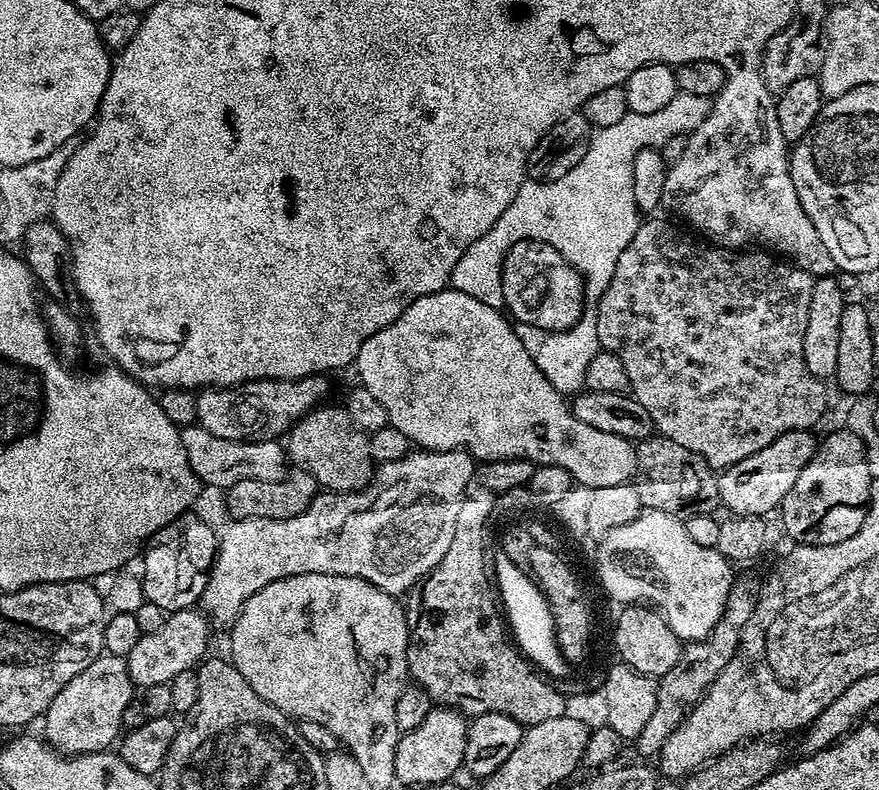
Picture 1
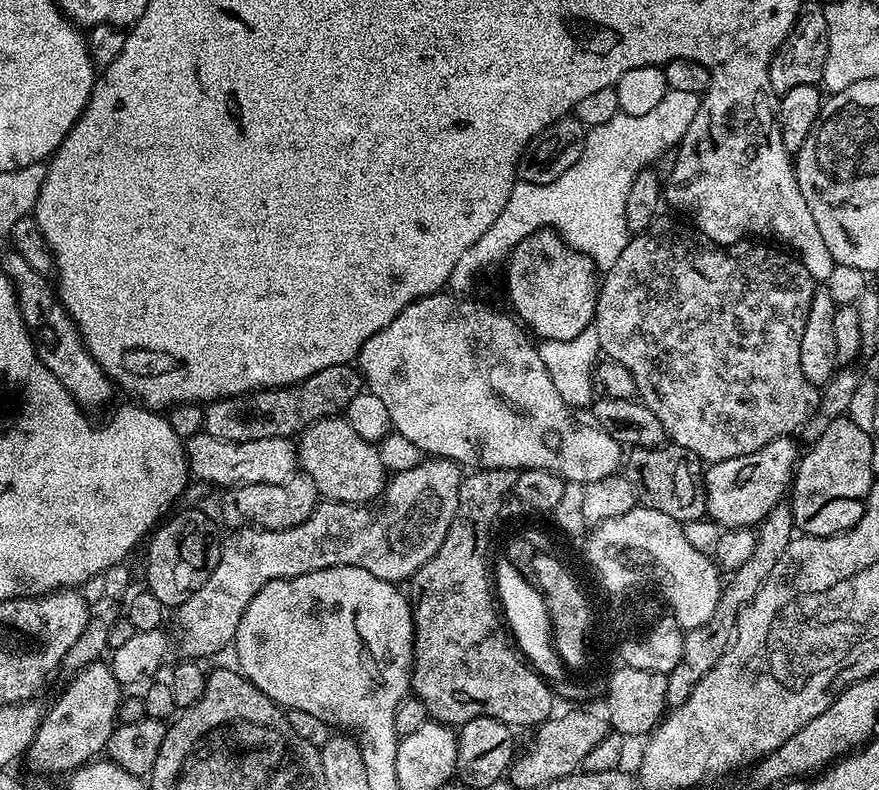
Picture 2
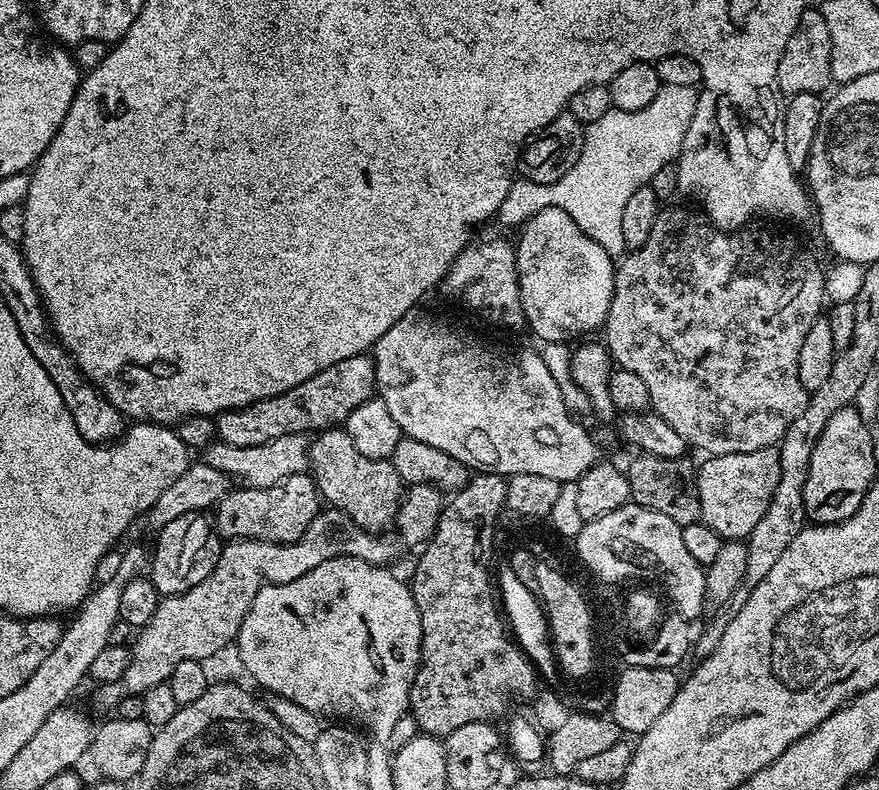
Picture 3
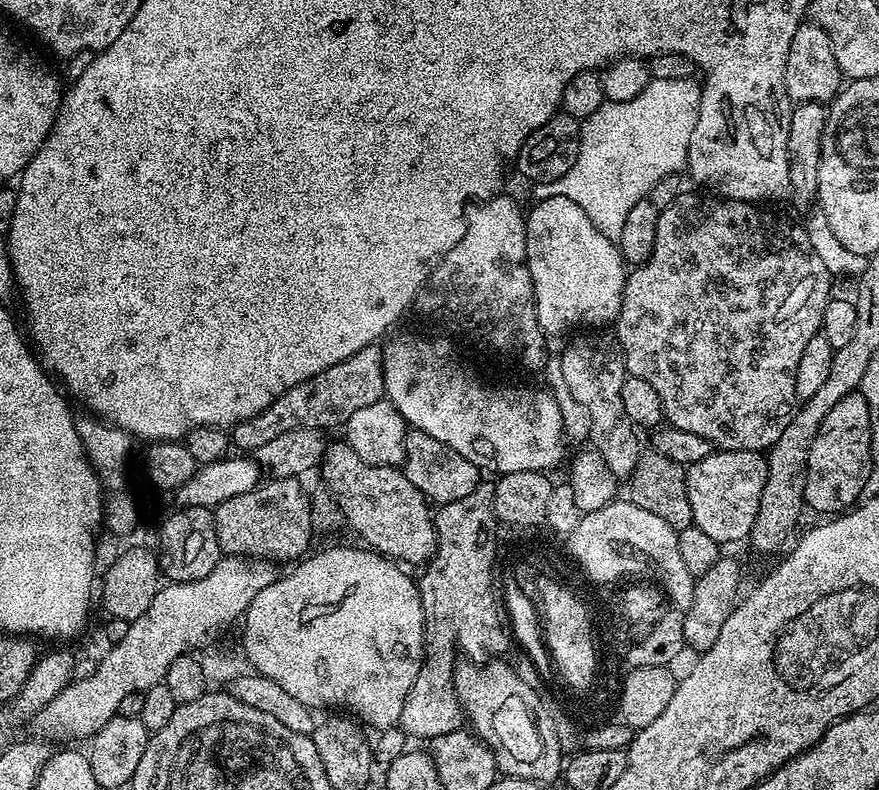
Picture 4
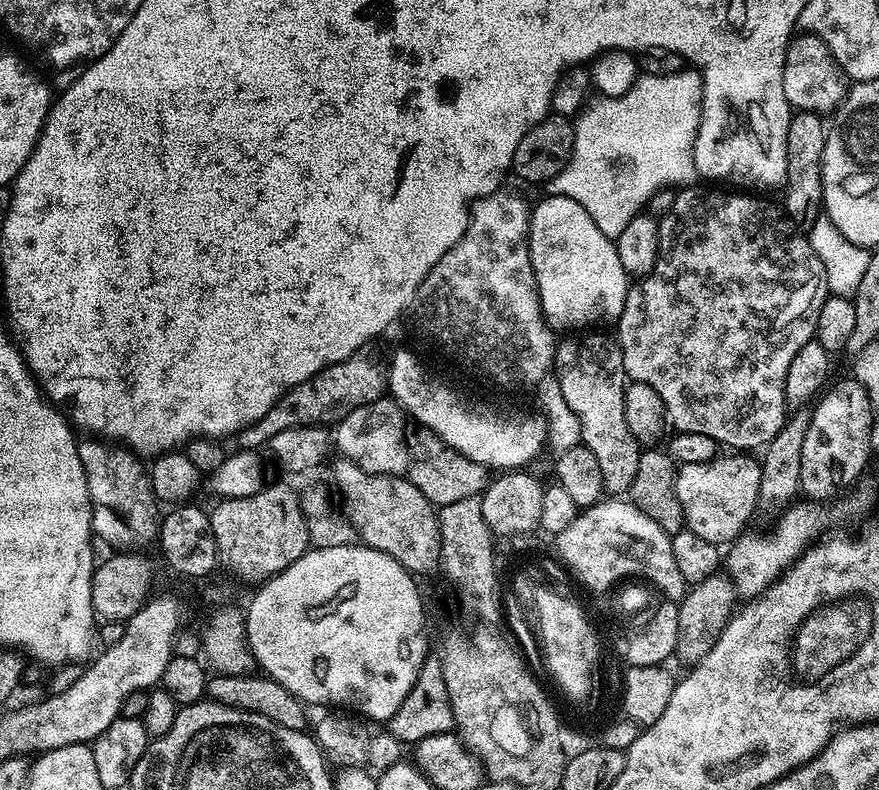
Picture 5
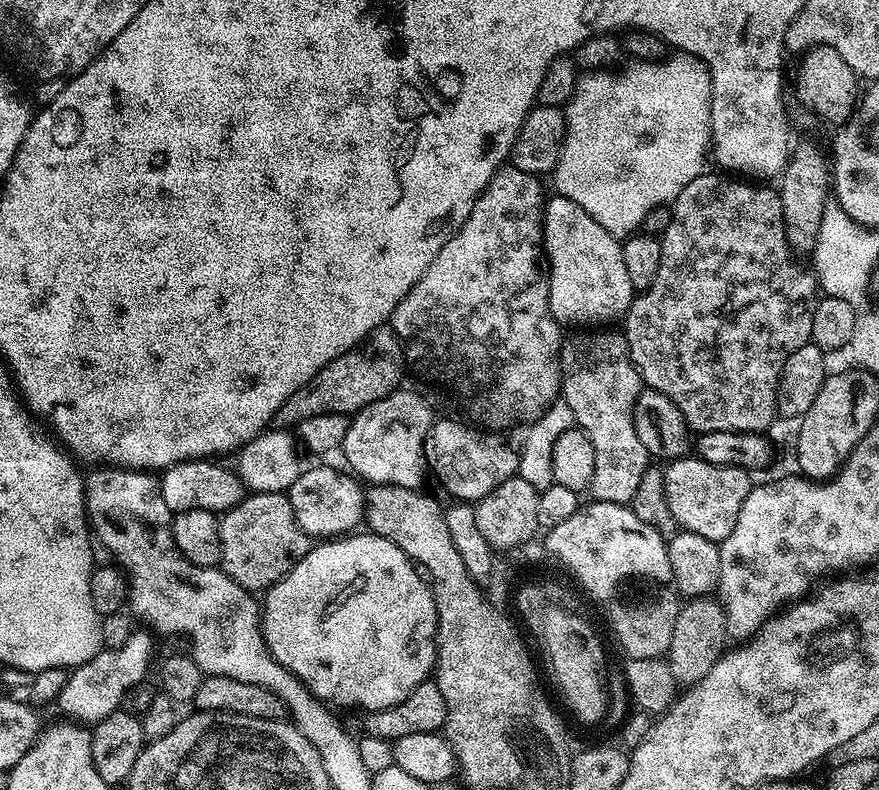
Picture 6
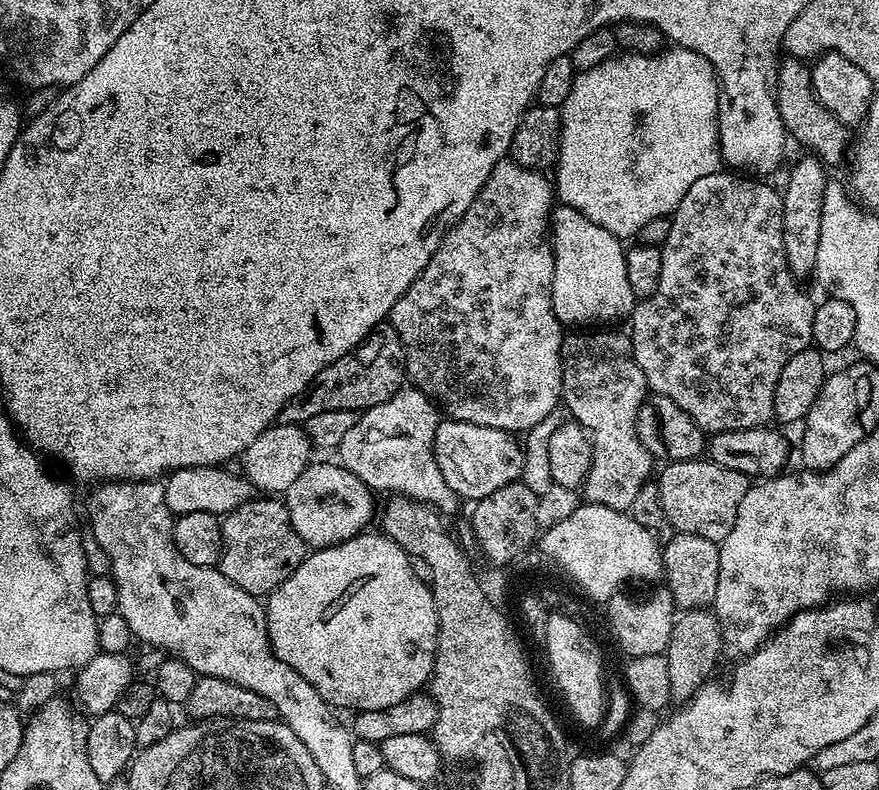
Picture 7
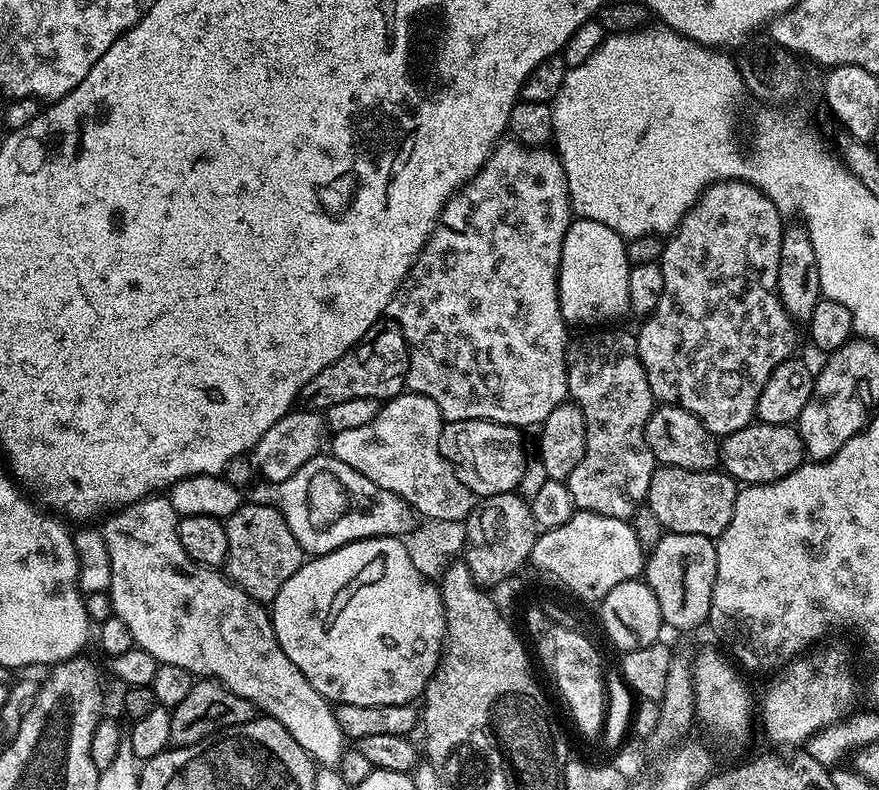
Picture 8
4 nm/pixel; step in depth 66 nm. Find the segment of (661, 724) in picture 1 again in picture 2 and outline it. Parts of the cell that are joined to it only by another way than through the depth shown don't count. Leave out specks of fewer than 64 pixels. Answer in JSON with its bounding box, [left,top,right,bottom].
[667,502,796,708]

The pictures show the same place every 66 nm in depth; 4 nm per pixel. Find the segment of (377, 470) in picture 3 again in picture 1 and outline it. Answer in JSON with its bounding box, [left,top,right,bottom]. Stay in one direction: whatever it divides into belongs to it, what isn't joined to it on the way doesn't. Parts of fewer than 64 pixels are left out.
[286,406,374,492]

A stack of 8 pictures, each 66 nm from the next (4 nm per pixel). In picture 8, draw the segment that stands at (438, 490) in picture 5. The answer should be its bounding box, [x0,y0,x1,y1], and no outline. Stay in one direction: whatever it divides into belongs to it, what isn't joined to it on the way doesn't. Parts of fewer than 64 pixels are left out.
[440,420,529,498]

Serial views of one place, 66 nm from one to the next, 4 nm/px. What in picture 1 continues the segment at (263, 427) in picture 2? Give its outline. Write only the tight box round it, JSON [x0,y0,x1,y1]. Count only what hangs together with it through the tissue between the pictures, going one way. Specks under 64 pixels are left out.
[194,374,328,440]

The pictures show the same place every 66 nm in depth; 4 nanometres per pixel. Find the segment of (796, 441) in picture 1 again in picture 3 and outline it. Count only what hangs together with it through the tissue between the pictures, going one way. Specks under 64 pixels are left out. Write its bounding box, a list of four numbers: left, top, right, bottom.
[696,447,780,542]

